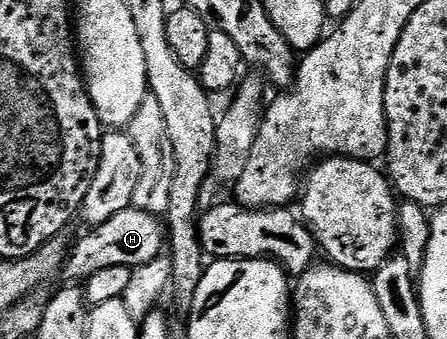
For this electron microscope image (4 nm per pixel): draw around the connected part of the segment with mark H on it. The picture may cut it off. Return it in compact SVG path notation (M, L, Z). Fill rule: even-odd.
M130 206L120 210L97 227L90 227L86 236L78 238L68 250L68 255L60 267L59 276L65 282L85 282L93 274L107 266L125 266L137 269L141 264L149 263L162 255L163 224L156 215L143 209Z

